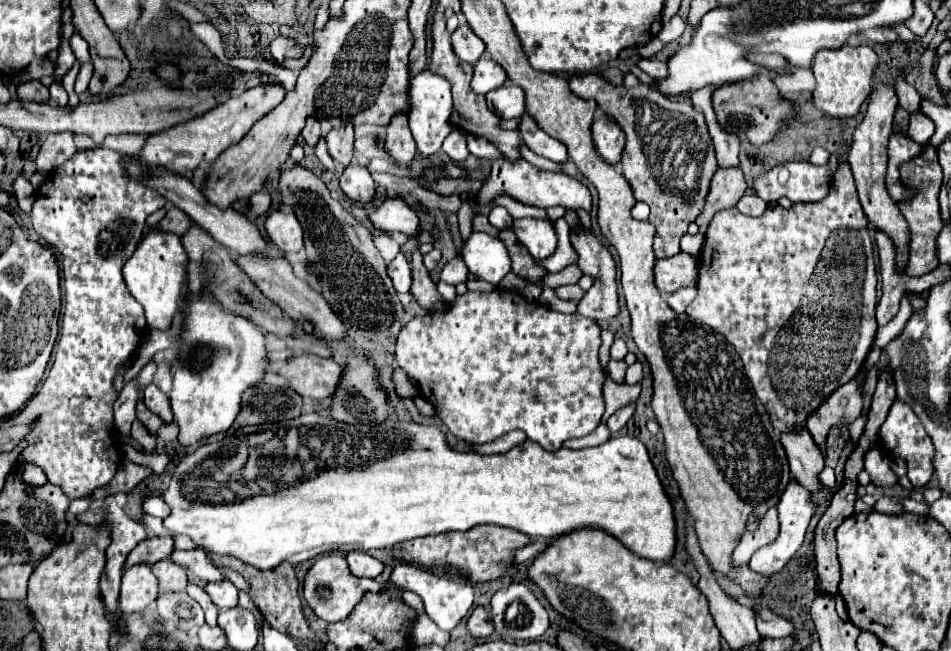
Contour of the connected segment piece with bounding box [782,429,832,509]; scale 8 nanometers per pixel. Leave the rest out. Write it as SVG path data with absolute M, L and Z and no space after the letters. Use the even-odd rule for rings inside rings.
M806 429L798 435L784 433L782 447L788 455L790 473L800 483L808 485L808 489L816 489L816 509L822 507L824 501L832 495L832 489L820 489L820 485L816 485L816 473L820 473L820 469L824 469L824 457L822 457L820 449L816 447L814 439L810 437L810 433Z

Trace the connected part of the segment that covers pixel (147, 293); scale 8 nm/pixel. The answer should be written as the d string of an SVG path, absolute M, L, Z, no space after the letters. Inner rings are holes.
M150 233L144 237L134 251L134 255L124 265L124 281L130 293L146 311L146 321L150 329L168 331L172 317L180 311L186 299L186 277L188 277L188 255L178 235L172 233Z

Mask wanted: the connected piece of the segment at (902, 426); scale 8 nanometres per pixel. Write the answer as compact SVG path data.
M894 401L884 425L880 427L880 441L882 441L882 447L884 451L890 455L890 457L902 457L908 465L908 479L912 481L912 485L916 489L924 487L934 469L932 469L932 455L934 455L934 447L932 447L932 441L928 437L928 433L924 431L920 419L916 417L916 413L912 411L910 405L906 403L900 403L900 401Z

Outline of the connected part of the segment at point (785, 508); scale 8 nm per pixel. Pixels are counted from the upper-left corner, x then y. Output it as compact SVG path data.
M790 481L790 485L786 487L784 495L778 501L778 515L780 515L780 535L776 537L774 543L758 549L750 559L752 565L748 565L748 567L752 567L752 571L756 571L760 575L766 575L766 577L772 577L772 575L780 573L786 567L786 563L794 557L794 553L800 549L800 545L804 541L804 533L808 529L808 523L814 515L814 505L812 505L810 491L804 489L798 481Z

